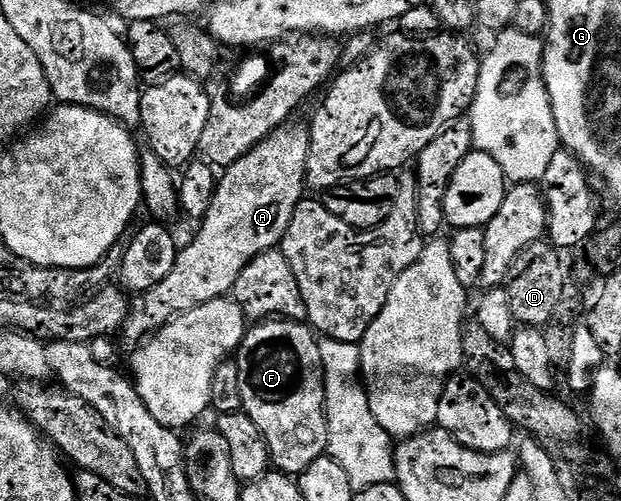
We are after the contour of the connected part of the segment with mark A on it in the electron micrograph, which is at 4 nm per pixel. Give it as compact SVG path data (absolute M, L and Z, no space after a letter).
M292 125L279 126L266 140L246 152L242 160L230 164L219 175L210 212L199 223L200 231L193 236L192 243L177 253L170 276L131 303L122 327L126 341L139 344L179 314L231 295L238 276L242 276L242 268L262 252L279 247L286 228L290 228L294 208L305 197L312 143L307 125Z

